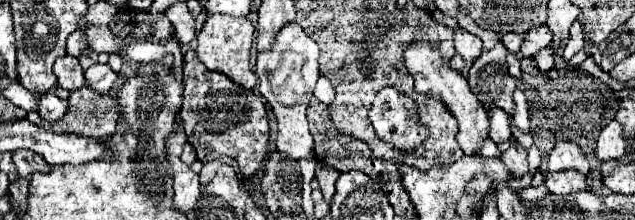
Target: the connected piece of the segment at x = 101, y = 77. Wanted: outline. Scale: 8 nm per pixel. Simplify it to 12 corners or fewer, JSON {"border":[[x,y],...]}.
{"border":[[108,64],[84,72],[88,88],[106,94],[118,80]]}

